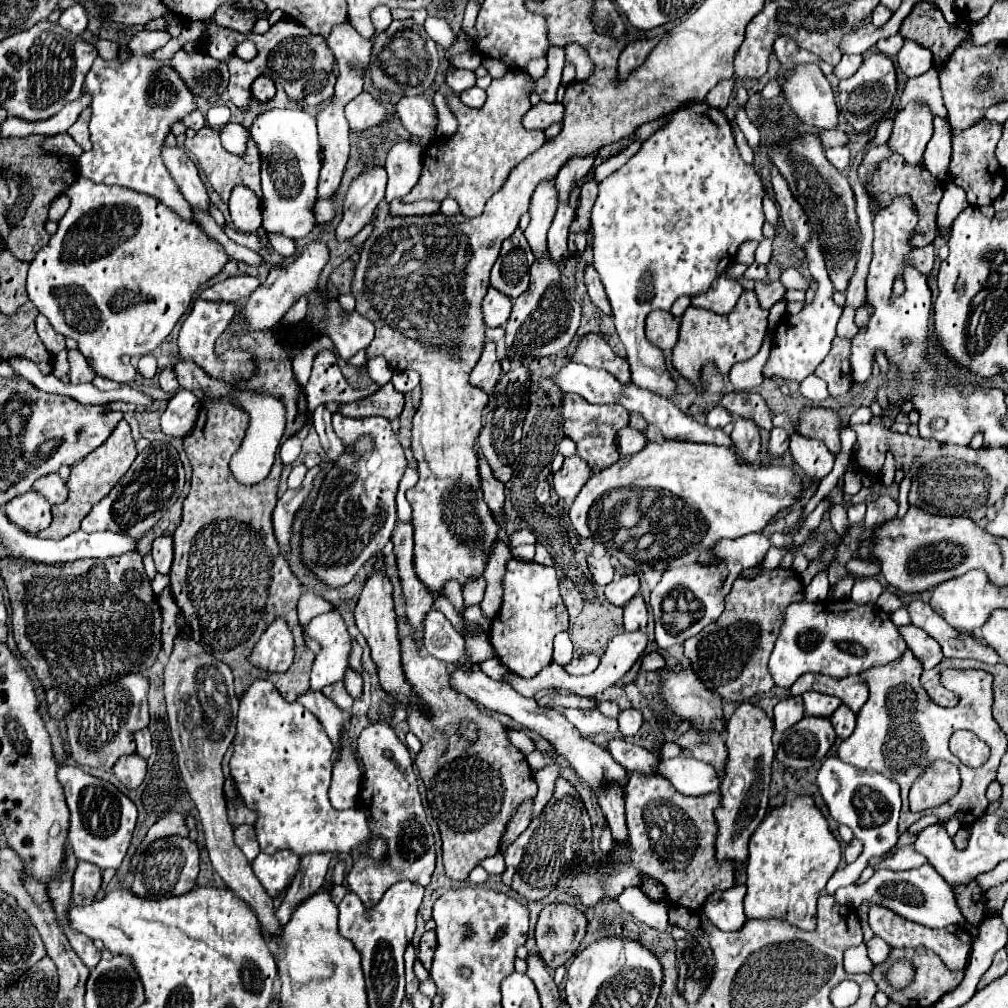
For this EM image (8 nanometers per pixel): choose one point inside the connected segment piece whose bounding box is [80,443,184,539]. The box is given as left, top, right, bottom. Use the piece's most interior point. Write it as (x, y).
(155, 480)

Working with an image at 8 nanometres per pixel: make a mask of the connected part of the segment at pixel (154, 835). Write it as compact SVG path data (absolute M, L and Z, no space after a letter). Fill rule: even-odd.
M166 813L160 821L156 821L150 829L148 835L142 841L142 849L148 847L152 841L162 839L162 837L170 837L170 835L182 835L188 837L188 827L184 823L184 815L180 813Z

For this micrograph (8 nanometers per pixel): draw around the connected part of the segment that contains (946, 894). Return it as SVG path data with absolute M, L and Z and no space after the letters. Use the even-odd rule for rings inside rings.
M924 863L922 867L910 869L910 871L886 871L886 869L876 871L864 885L842 887L836 891L834 897L838 903L852 905L852 907L858 907L862 901L878 903L878 905L884 905L884 907L892 909L894 913L902 915L904 919L916 921L926 927L942 929L948 925L958 925L958 927L966 925L966 919L962 917L962 913L956 905L952 887L948 887L946 879L930 863Z

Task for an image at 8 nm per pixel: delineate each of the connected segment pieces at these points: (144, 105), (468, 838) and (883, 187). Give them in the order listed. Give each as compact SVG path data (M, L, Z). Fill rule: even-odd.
M144 29L128 43L122 43L122 47L132 51L132 57L126 63L120 63L118 59L104 61L100 57L94 61L84 83L92 95L92 151L80 157L78 167L80 175L94 183L120 185L152 195L174 209L182 219L194 221L188 201L180 195L180 189L176 187L160 157L160 147L170 133L170 125L196 109L196 97L190 93L178 73L172 71L172 67L166 63L154 61L150 57L152 51L164 47L168 41L170 35L166 31Z
M398 619L398 631L400 631L402 667L404 667L406 679L412 683L414 693L422 699L422 705L426 705L430 709L430 717L428 717L428 715L424 715L422 705L410 707L408 725L410 725L410 731L422 741L422 751L416 755L416 765L418 765L420 777L426 785L428 805L430 805L432 815L440 829L444 871L450 879L468 881L468 875L474 867L478 867L486 857L492 857L500 851L500 839L506 831L508 821L512 819L518 805L522 805L526 799L534 799L536 781L532 777L532 771L526 763L524 753L518 751L516 747L512 747L512 743L508 743L508 727L504 727L498 719L494 719L486 711L482 711L470 697L466 697L466 695L454 691L454 687L450 687L450 673L452 673L450 667L420 651L420 647L412 639L412 629L406 623L406 619ZM462 721L472 721L478 727L476 741L468 741L460 735Z
M894 153L888 159L884 159L884 163L880 163L876 173L872 175L872 185L868 185L868 191L874 193L876 207L886 207L888 203L892 203L892 199L896 195L910 195L912 203L918 207L918 215L920 215L920 221L918 221L914 237L912 237L912 247L924 247L936 239L936 211L938 211L938 203L942 199L944 183L938 181L922 165L910 165L900 155Z

